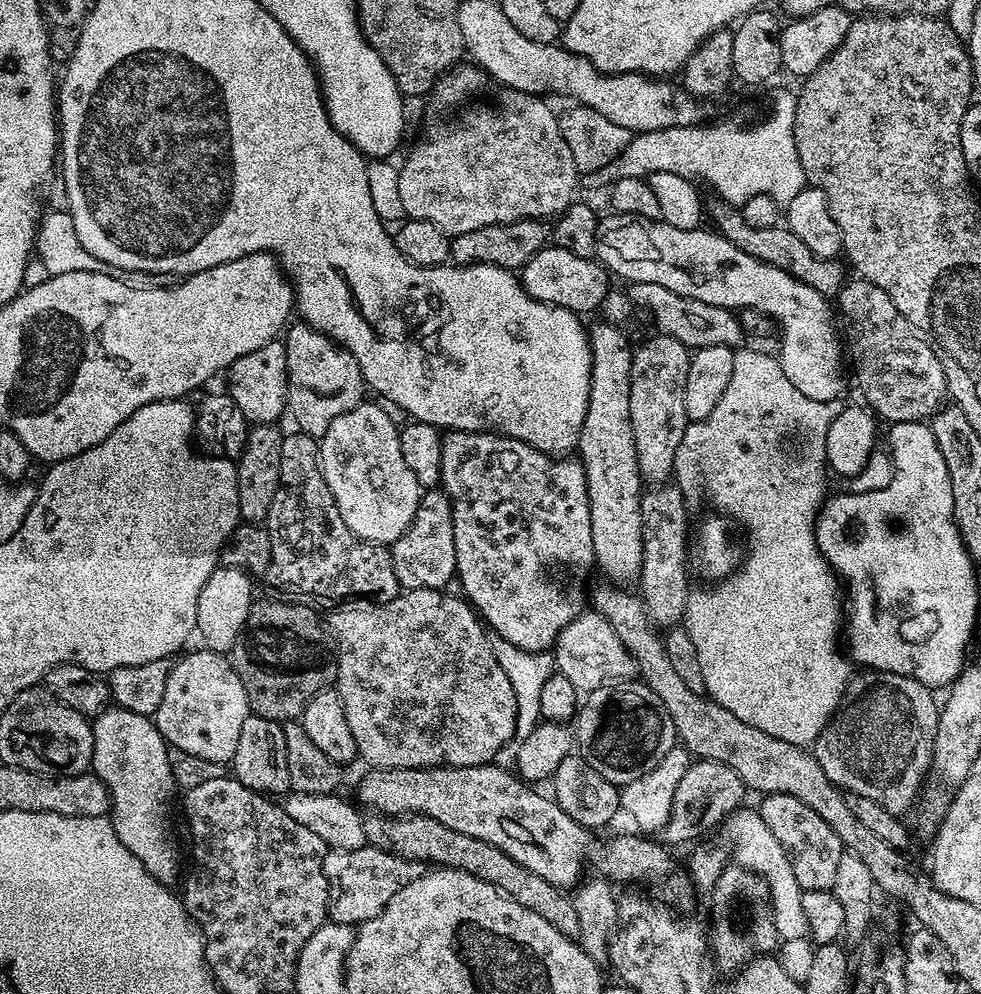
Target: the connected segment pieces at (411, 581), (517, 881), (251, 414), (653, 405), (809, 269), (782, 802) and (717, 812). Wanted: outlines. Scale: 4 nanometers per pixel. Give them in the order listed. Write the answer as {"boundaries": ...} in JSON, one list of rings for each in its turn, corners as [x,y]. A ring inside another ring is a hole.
{"boundaries":[[[[428,490],[420,497],[420,505],[412,524],[390,545],[394,574],[404,590],[444,590],[456,576],[454,554],[454,514],[452,504],[443,490]]],[[[383,814],[369,815],[364,821],[366,838],[371,847],[394,854],[398,858],[417,860],[425,866],[439,866],[441,868],[457,868],[463,872],[474,874],[482,882],[490,882],[499,892],[504,892],[514,902],[518,902],[523,908],[532,908],[554,930],[562,930],[562,934],[576,938],[580,930],[578,913],[574,910],[572,896],[567,891],[550,882],[546,878],[534,874],[534,870],[526,870],[510,854],[498,850],[490,842],[482,842],[478,838],[470,838],[470,834],[458,834],[458,830],[450,830],[450,826],[442,826],[442,822],[434,822],[429,816],[386,816]]],[[[279,339],[266,342],[266,346],[258,346],[258,350],[250,350],[250,354],[242,354],[242,358],[228,367],[227,376],[226,395],[238,402],[238,410],[242,410],[249,425],[276,424],[279,416],[285,415],[288,406],[288,359]]],[[[655,334],[641,348],[632,354],[632,373],[630,374],[630,426],[634,430],[634,450],[638,454],[638,470],[645,481],[664,482],[673,475],[674,454],[678,454],[678,442],[688,429],[686,414],[686,374],[692,361],[690,349],[678,338]]],[[[712,198],[712,201],[708,200],[706,204],[707,219],[712,219],[717,224],[713,225],[718,229],[720,235],[725,236],[730,242],[734,242],[734,246],[738,246],[738,250],[767,264],[778,266],[780,270],[786,270],[786,274],[806,282],[806,286],[814,286],[814,290],[818,290],[818,294],[829,298],[839,297],[840,290],[846,283],[845,265],[839,259],[827,260],[814,254],[814,250],[810,250],[810,246],[806,246],[806,242],[802,242],[802,238],[798,238],[798,234],[794,234],[786,226],[755,228],[740,212],[743,211],[737,205],[719,198]]],[[[790,794],[765,795],[758,811],[762,822],[770,826],[774,838],[782,842],[786,854],[790,858],[790,866],[794,866],[794,876],[802,890],[834,889],[834,874],[838,874],[838,862],[846,851],[844,843],[806,806],[806,802],[798,802],[798,798],[790,798]]],[[[693,759],[682,782],[678,782],[678,790],[674,790],[674,806],[662,830],[663,843],[673,846],[672,844],[684,844],[687,840],[699,841],[704,838],[699,836],[706,835],[720,819],[721,823],[745,803],[744,792],[746,793],[746,786],[742,778],[738,778],[738,774],[730,770],[730,766],[713,760]]]]}

